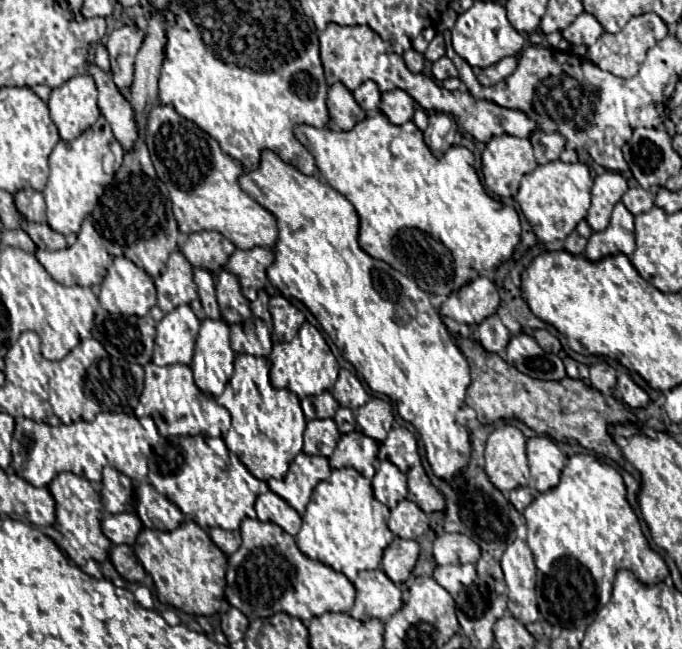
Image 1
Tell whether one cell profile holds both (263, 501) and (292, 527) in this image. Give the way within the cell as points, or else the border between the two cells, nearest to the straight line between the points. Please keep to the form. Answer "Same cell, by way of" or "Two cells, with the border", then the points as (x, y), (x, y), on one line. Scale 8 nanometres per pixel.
Same cell, by way of (267, 503), (290, 527)

